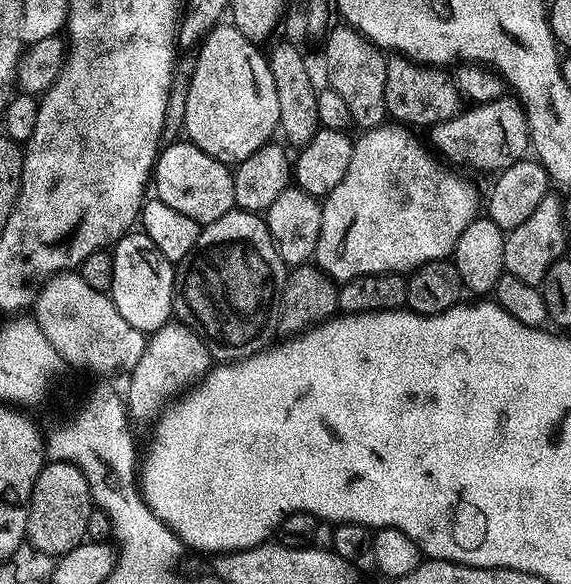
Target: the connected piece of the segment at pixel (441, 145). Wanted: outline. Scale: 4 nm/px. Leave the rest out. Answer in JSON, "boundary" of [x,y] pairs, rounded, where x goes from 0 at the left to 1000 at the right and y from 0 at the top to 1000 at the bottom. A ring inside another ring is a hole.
{"boundary":[[[879,166],[858,176],[837,176],[820,187],[809,188],[795,204],[764,211],[750,226],[758,243],[757,257],[774,274],[788,272],[797,284],[816,286],[821,293],[876,296],[921,271],[930,252],[926,209],[919,185],[904,168]]]}

